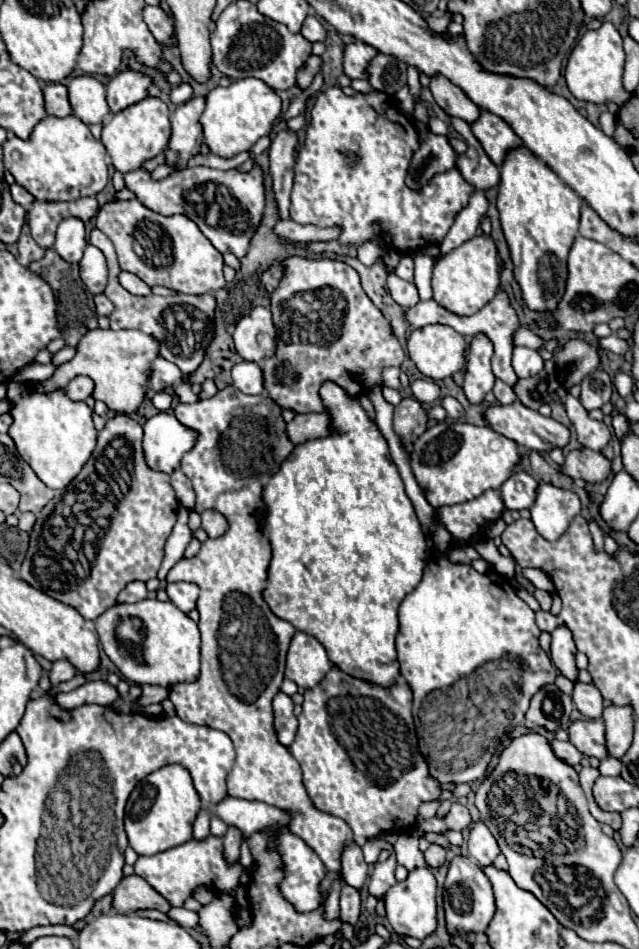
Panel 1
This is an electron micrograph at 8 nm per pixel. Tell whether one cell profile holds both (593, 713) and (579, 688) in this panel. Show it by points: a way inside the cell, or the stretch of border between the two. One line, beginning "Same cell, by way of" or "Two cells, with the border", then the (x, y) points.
Same cell, by way of (587, 707)

